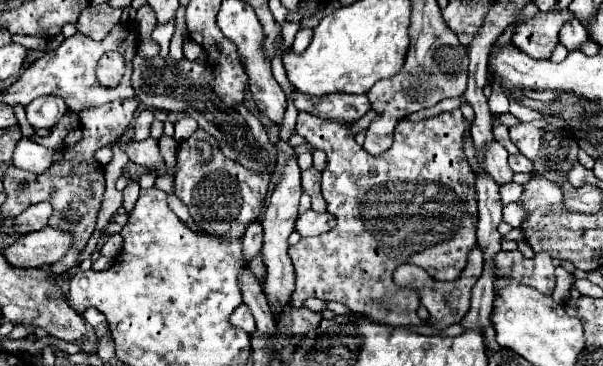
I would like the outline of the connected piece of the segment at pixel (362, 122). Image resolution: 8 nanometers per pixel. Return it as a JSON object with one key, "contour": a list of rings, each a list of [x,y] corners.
{"contour":[[[371,109],[370,111],[368,111],[368,113],[364,115],[364,117],[362,117],[360,120],[355,122],[351,126],[351,130],[350,130],[351,135],[355,136],[360,131],[368,129],[370,123],[375,119],[375,117],[376,117],[376,112],[374,110]]]}

